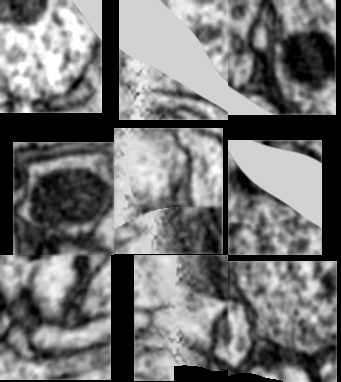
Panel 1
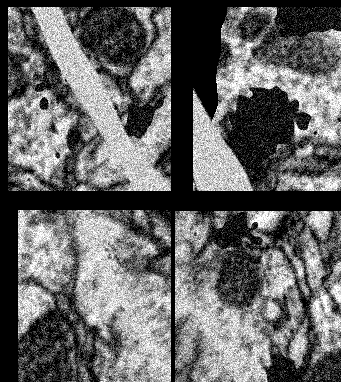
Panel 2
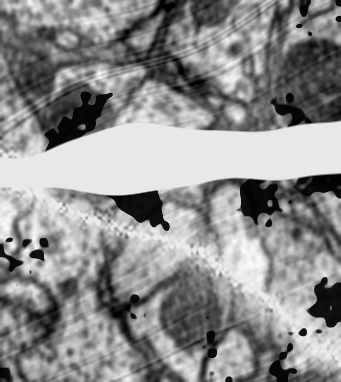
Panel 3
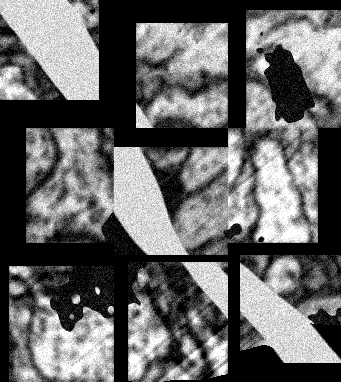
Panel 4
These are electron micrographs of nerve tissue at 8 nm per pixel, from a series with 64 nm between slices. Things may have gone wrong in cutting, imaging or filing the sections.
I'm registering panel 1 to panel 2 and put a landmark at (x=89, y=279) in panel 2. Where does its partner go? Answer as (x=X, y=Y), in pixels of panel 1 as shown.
(x=200, y=176)

